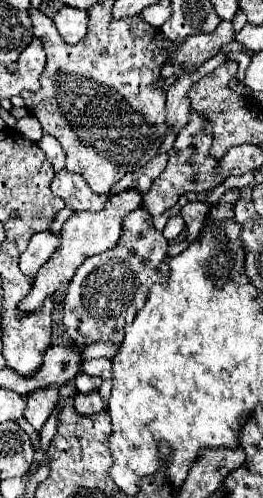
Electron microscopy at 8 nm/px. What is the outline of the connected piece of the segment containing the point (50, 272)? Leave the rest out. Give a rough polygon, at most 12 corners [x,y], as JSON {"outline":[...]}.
{"outline":[[137,191],[97,213],[73,213],[53,257],[37,271],[21,315],[69,283],[77,267],[117,245]]}

